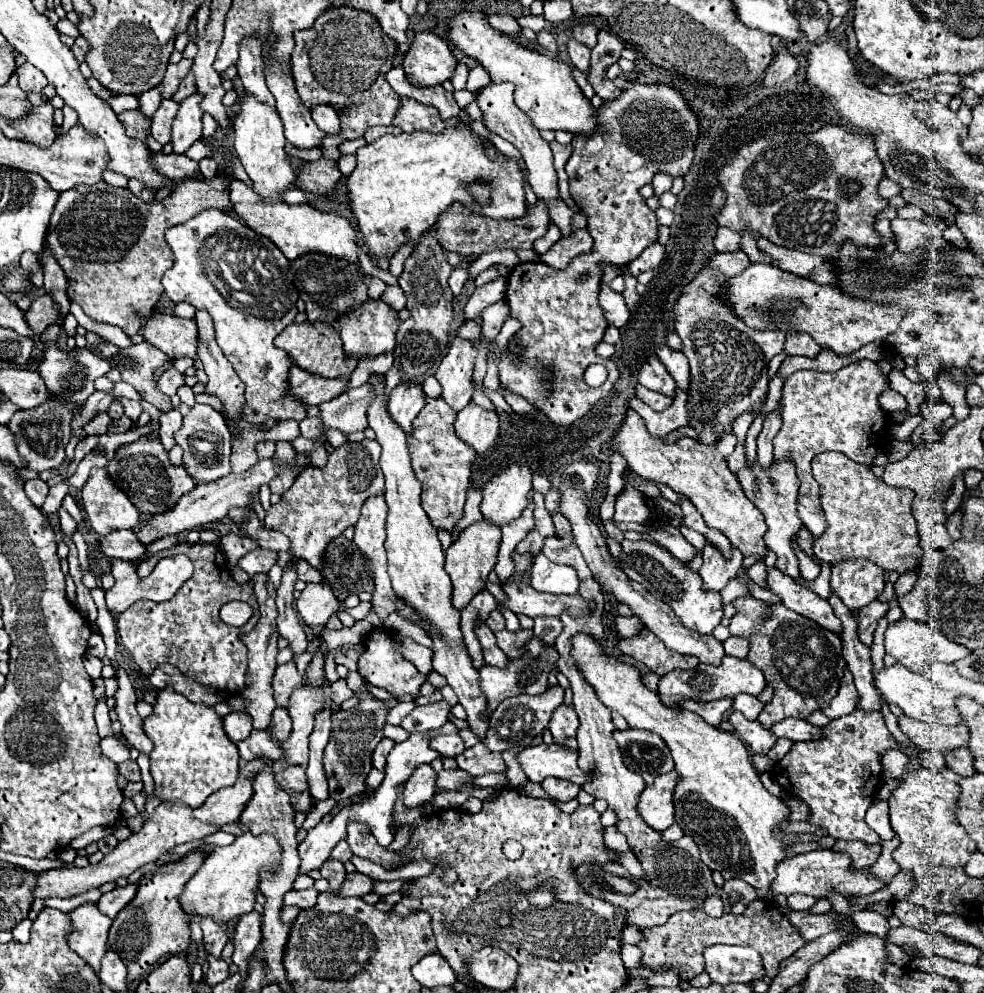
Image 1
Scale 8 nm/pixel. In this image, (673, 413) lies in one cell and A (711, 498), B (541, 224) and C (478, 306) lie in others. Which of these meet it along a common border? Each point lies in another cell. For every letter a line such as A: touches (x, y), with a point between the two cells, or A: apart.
A: touches (645, 424)
B: apart
C: apart

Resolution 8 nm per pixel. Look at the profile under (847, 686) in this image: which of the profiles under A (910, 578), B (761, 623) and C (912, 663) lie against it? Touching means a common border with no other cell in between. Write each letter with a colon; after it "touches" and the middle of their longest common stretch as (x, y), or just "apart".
A: apart
B: touches (837, 689)
C: apart

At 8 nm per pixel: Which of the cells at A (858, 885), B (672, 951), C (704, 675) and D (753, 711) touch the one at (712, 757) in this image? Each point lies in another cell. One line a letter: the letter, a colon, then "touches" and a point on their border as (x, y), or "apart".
A: touches (775, 876)
B: touches (765, 899)
C: touches (664, 702)
D: apart

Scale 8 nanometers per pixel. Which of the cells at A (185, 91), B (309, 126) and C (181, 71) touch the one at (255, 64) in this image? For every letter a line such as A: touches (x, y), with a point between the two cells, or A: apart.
A: apart
B: touches (269, 89)
C: apart

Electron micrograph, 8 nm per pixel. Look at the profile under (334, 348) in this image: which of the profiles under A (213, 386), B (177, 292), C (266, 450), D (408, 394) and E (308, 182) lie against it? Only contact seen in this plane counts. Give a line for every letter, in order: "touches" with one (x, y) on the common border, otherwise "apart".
A: apart
B: touches (282, 348)
C: apart
D: apart
E: apart

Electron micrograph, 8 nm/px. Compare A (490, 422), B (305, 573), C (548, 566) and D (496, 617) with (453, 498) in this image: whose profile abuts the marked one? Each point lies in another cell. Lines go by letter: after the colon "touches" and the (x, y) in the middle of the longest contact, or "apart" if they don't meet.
A: touches (461, 439)
B: apart
C: apart
D: apart

